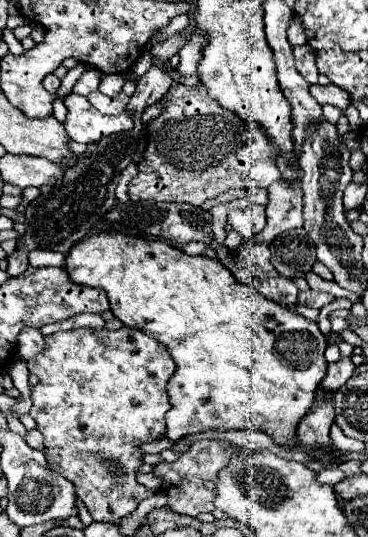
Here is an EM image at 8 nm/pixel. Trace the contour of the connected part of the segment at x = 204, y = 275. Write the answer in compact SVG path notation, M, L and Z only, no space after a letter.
M102 231L84 237L68 251L66 271L76 285L104 289L116 319L168 349L176 371L166 385L172 405L166 415L166 437L178 441L184 435L208 429L252 429L268 433L278 445L296 445L296 425L310 409L328 367L324 359L328 343L316 321L268 301L252 287L238 283L218 259L204 255L192 257L164 241L148 241L120 231Z

